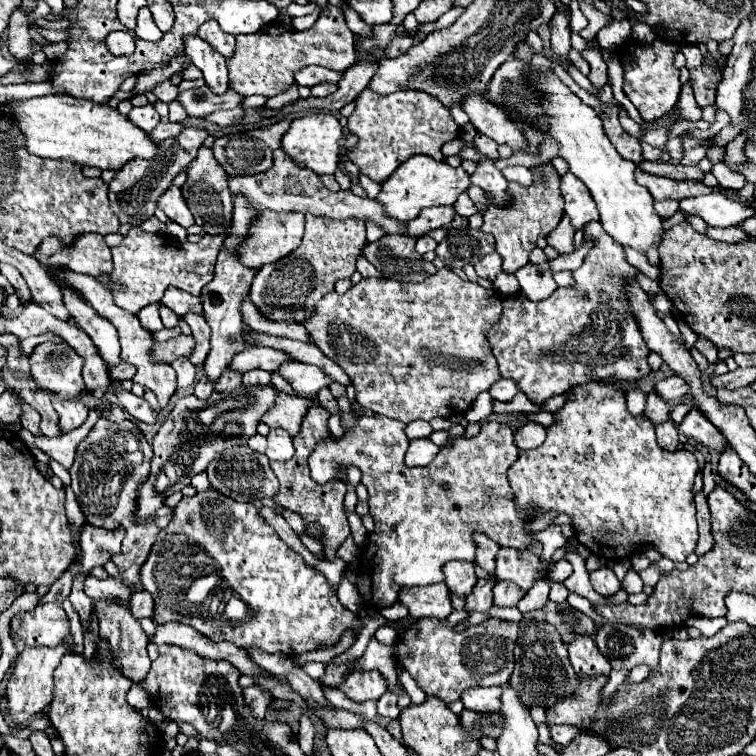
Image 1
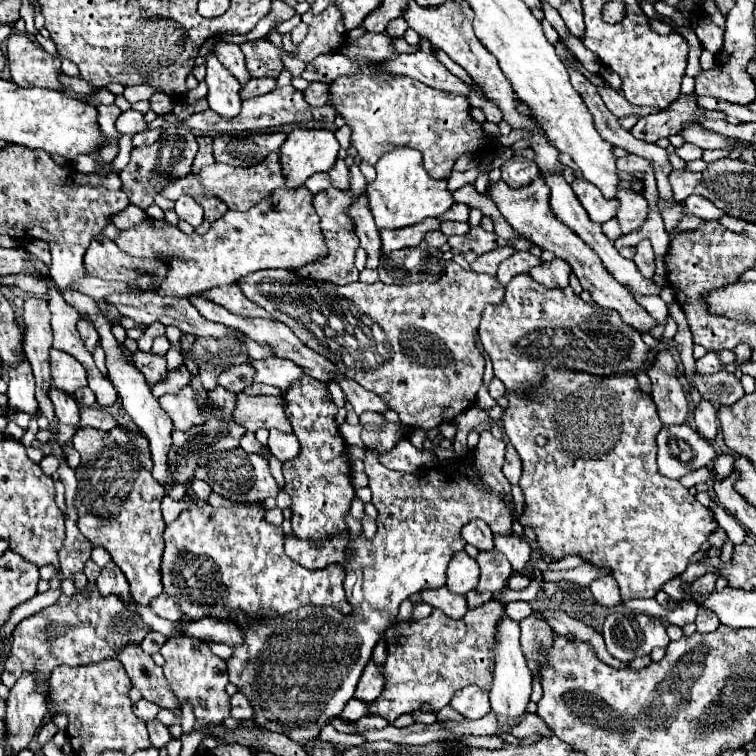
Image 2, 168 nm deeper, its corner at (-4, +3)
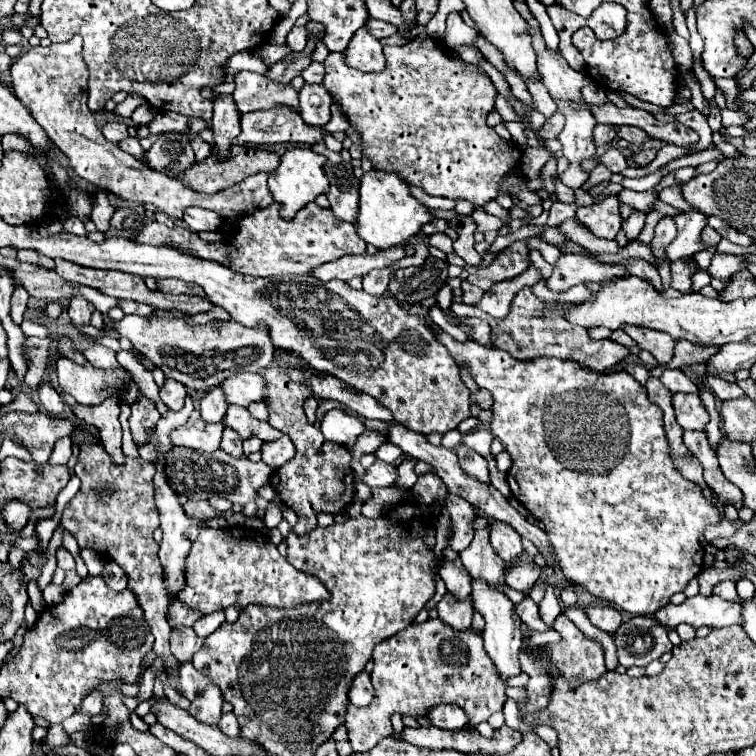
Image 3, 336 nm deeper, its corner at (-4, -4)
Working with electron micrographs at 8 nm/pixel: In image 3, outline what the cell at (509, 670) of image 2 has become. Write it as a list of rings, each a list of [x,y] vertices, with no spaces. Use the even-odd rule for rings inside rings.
[[[472,581],[472,601],[474,601],[474,609],[480,611],[486,619],[486,627],[484,627],[484,649],[488,653],[488,657],[492,659],[500,679],[504,683],[508,683],[508,679],[520,675],[520,661],[518,661],[518,653],[520,653],[520,645],[522,645],[522,633],[520,633],[520,617],[516,617],[514,605],[512,601],[498,591],[496,587],[484,585],[484,581]]]

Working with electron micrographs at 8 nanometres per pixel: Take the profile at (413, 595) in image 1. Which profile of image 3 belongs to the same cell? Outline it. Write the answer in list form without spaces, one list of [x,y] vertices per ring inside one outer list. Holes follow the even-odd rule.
[[[446,593],[440,603],[436,605],[440,619],[444,619],[448,625],[452,625],[456,631],[464,631],[470,627],[470,619],[474,613],[472,607],[472,599],[464,599],[464,601],[456,601],[452,597],[452,593]]]

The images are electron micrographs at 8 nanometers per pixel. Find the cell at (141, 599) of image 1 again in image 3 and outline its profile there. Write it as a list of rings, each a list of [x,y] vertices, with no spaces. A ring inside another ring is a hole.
[[[174,599],[174,601],[170,601],[170,605],[168,605],[166,619],[168,619],[168,625],[170,625],[170,627],[180,627],[180,625],[192,627],[192,625],[200,619],[200,613],[188,609],[182,601]]]

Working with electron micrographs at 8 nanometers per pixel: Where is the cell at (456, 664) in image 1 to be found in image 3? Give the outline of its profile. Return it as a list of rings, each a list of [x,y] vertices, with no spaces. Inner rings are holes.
[[[442,619],[412,623],[402,629],[402,633],[378,643],[372,661],[376,701],[368,707],[348,705],[344,721],[348,727],[348,741],[358,753],[372,749],[380,739],[392,733],[388,729],[394,713],[418,719],[424,717],[434,705],[456,703],[468,713],[470,723],[476,725],[486,721],[492,713],[502,711],[506,701],[504,683],[496,677],[496,669],[492,669],[492,661],[488,661],[488,655],[484,653],[482,633],[476,629],[456,631]]]

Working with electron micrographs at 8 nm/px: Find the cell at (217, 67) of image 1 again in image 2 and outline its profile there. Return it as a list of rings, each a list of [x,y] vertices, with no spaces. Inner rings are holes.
[[[208,54],[206,60],[206,84],[208,84],[208,102],[216,114],[224,118],[236,118],[240,112],[240,82],[220,64],[214,54]]]

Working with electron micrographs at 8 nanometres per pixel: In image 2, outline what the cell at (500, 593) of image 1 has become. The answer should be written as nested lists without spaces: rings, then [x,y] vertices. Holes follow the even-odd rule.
[[[516,572],[516,574],[512,574],[510,576],[510,580],[508,580],[508,586],[512,588],[512,590],[524,590],[528,584],[530,584],[530,576],[528,574],[522,574],[522,572]]]

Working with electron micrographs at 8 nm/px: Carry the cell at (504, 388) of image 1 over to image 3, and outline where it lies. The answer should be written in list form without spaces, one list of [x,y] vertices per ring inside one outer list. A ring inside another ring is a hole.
[[[480,389],[476,395],[470,397],[470,403],[478,403],[482,409],[490,409],[494,399],[492,399],[492,393],[488,393],[488,389]]]

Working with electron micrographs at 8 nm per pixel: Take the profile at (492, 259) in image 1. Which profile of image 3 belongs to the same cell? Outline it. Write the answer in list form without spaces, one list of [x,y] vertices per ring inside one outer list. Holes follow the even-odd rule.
[[[516,241],[510,247],[506,247],[504,251],[500,251],[490,265],[478,267],[474,273],[470,273],[468,281],[486,291],[498,281],[512,279],[512,277],[516,277],[518,273],[522,273],[530,265],[528,253],[530,251],[526,249],[526,243]]]

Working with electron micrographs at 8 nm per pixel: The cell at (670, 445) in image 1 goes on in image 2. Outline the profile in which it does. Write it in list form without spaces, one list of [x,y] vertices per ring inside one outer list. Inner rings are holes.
[[[662,426],[658,434],[658,468],[668,478],[682,478],[708,466],[716,452],[690,426]]]

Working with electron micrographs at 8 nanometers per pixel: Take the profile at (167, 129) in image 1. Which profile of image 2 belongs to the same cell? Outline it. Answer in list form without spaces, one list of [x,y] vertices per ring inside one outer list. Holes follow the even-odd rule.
[[[156,128],[156,130],[144,130],[144,132],[140,132],[140,134],[134,134],[132,146],[134,146],[134,148],[140,148],[140,146],[154,144],[154,142],[158,140],[160,132],[162,132],[162,128]]]

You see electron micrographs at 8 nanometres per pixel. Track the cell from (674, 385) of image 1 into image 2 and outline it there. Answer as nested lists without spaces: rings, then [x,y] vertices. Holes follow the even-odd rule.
[[[710,352],[710,354],[706,354],[704,358],[696,360],[696,370],[698,370],[700,374],[714,374],[716,370],[724,370],[724,366],[722,366],[720,356],[716,356],[714,352]]]

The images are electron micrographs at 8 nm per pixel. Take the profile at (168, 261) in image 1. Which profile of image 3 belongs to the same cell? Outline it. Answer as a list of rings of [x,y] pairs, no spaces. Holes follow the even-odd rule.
[[[272,203],[254,215],[248,215],[238,221],[236,231],[230,239],[222,239],[216,243],[202,241],[196,233],[192,233],[186,227],[166,227],[158,221],[146,221],[144,227],[138,231],[134,243],[148,243],[148,245],[168,245],[174,249],[182,249],[184,253],[192,253],[200,259],[218,261],[226,265],[228,269],[244,275],[254,277],[274,277],[274,275],[308,275],[316,267],[336,261],[344,255],[360,255],[364,253],[364,247],[360,247],[360,237],[356,235],[356,229],[340,221],[332,209],[318,207],[316,203],[308,203],[302,207],[294,219],[284,219],[280,215],[282,205]]]

